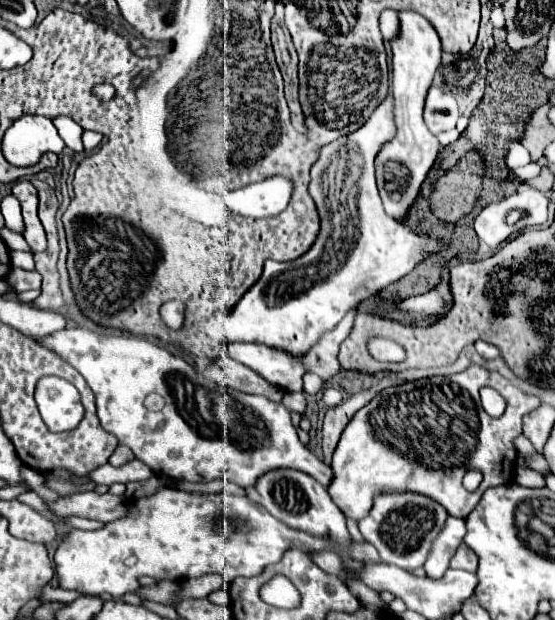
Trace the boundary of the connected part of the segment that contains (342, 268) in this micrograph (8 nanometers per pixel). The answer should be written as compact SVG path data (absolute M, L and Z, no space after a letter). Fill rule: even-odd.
M389 93L367 123L347 135L345 147L341 139L329 143L321 149L319 161L311 169L309 193L321 217L321 231L313 247L289 263L265 261L263 275L229 315L213 315L199 323L205 335L219 343L265 343L301 357L353 305L411 273L427 255L447 249L443 239L417 235L409 227L389 219L383 211L373 163L383 143L393 137L393 95ZM337 229L343 229L343 237L337 239L337 259L321 259L325 243Z

